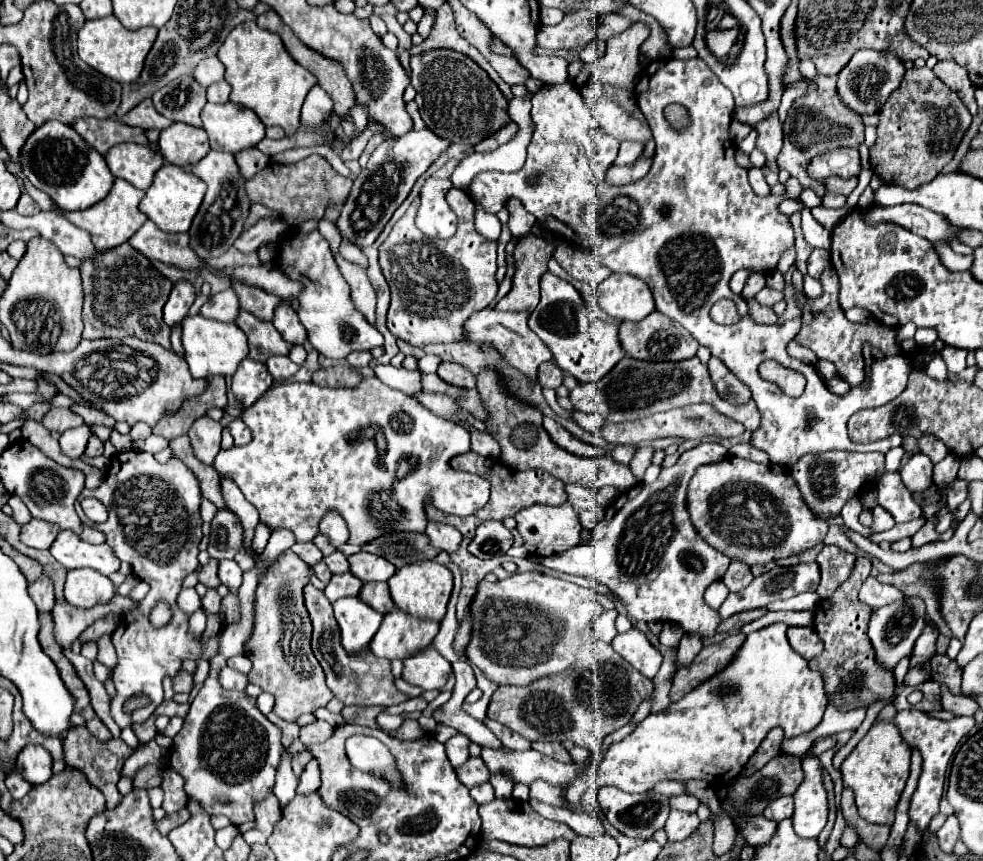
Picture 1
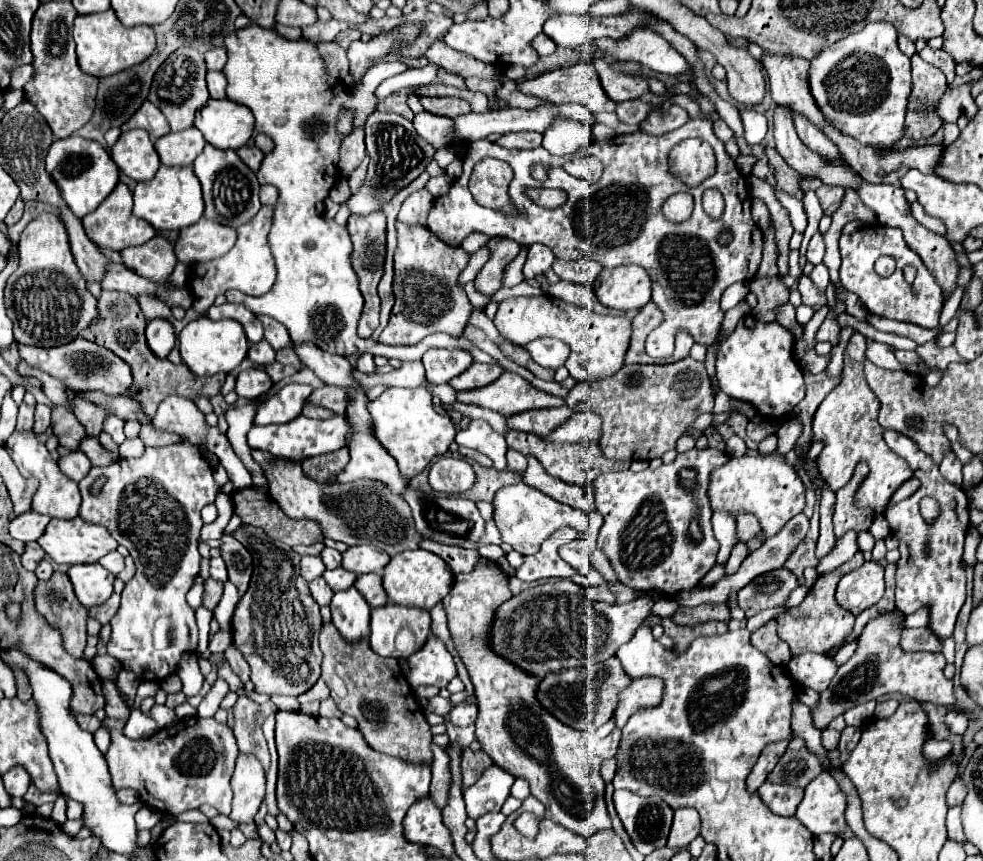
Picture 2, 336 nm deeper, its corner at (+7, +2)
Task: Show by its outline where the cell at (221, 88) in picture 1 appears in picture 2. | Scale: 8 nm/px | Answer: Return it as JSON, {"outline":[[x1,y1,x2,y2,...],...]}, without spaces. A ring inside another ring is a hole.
{"outline":[[208,71,206,83,208,83,208,91,212,99,226,97,226,77,222,71]]}

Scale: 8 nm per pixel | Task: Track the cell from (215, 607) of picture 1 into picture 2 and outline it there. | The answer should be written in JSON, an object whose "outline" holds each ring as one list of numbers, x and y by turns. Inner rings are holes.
{"outline":[[220,629,218,633,214,633,214,635,210,637,210,645,208,645,208,649,210,649,212,653,220,653,220,651,226,651,230,645,232,645,232,641,230,641,230,633]]}

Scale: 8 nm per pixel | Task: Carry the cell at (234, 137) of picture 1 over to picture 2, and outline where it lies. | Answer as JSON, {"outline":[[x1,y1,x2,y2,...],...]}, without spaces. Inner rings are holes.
{"outline":[[208,99,208,103,196,113,196,121,194,127,198,127,204,135,204,139,218,147,218,149,240,149,248,143,248,139,252,137,254,131,254,115,248,107,232,103,230,99]]}

